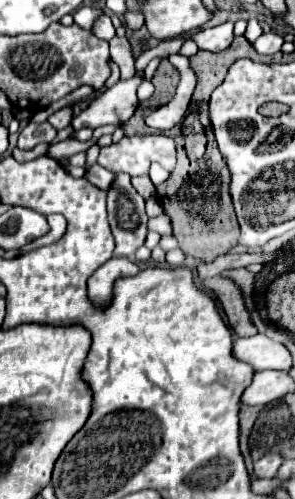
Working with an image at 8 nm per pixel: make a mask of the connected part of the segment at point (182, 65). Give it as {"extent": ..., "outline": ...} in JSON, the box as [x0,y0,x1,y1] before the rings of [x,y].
{"extent":[145,54,197,130],"outline":[[[175,54],[175,56],[169,56],[169,62],[179,70],[181,82],[177,86],[173,100],[147,116],[147,120],[145,120],[147,126],[151,126],[155,130],[171,130],[171,128],[183,124],[185,116],[189,114],[191,96],[193,96],[193,90],[195,90],[195,84],[197,84],[197,76],[191,68],[189,58]]]}

